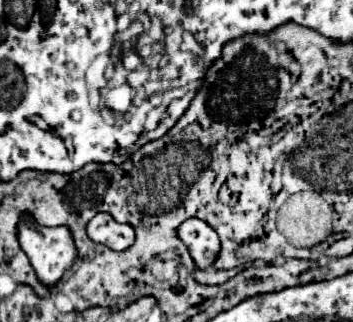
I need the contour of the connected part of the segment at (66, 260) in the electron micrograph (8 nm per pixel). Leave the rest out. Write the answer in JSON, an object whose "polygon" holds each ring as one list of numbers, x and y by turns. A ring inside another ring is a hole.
{"polygon":[[19,221,17,238,37,277,45,285,61,281,75,265,77,251,67,227,49,229,41,225,25,225]]}

